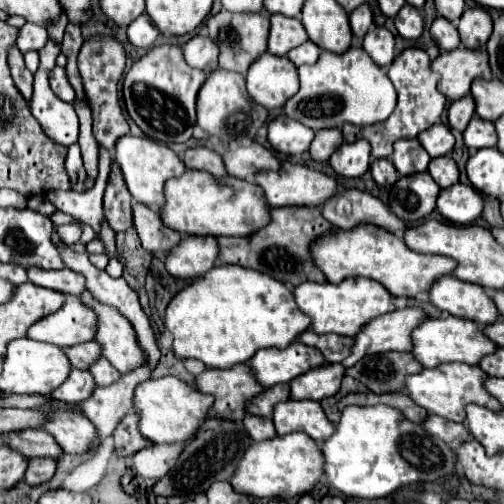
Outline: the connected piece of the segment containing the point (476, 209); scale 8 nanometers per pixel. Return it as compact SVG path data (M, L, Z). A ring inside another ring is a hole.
M456 183L456 185L440 191L436 209L450 223L470 225L480 217L482 203L484 203L484 199L474 187Z

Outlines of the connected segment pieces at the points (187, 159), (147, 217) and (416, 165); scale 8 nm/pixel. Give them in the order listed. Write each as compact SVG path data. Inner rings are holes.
M190 147L182 153L182 161L188 169L202 169L208 171L214 177L224 177L226 169L222 163L222 157L206 147Z
M136 203L132 207L134 213L134 227L138 231L138 237L142 241L142 247L150 253L168 253L172 247L176 247L182 239L180 233L176 233L174 229L166 227L160 219L160 215L156 211L152 211L150 207Z
M400 139L394 143L392 163L400 175L414 175L420 171L428 171L430 155L420 147L418 139Z

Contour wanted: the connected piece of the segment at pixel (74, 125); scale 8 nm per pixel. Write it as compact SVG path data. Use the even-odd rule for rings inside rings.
M48 39L46 47L40 51L40 67L34 73L34 97L32 97L32 115L36 121L42 125L44 133L64 145L70 147L78 143L78 117L76 111L70 103L58 99L50 85L48 85L48 75L52 67L56 65L54 59L60 53L60 47L56 41Z

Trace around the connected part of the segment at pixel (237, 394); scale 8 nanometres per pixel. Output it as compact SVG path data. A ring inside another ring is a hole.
M246 363L230 369L206 369L196 377L196 387L214 397L208 417L232 421L238 421L246 415L244 401L264 391L264 387L250 375Z

